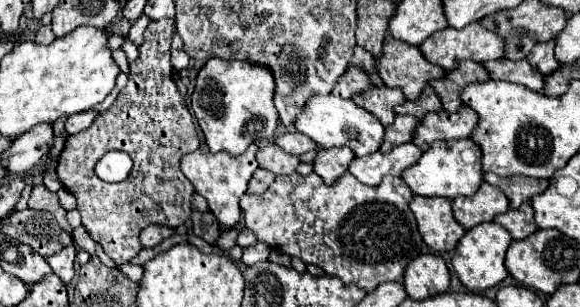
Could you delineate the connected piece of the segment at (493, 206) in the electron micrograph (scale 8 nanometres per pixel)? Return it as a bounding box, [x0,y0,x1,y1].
[453,183,509,229]

